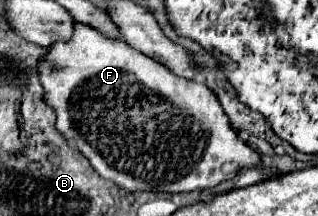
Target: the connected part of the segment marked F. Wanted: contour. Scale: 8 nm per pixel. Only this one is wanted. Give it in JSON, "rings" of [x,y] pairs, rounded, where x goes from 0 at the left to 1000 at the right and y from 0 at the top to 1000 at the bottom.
{"rings":[[[245,106],[245,144],[233,153],[233,181],[220,181],[220,199],[176,199],[170,218],[157,218],[151,255],[126,273],[126,375],[138,394],[145,421],[145,468],[157,477],[157,495],[176,514],[182,560],[176,588],[182,606],[220,644],[245,699],[258,699],[258,718],[283,745],[283,764],[327,819],[358,838],[371,866],[396,875],[396,884],[497,884],[497,894],[597,894],[610,875],[660,875],[692,856],[698,838],[736,829],[748,810],[755,782],[786,773],[786,764],[811,764],[818,755],[818,718],[780,681],[774,662],[748,653],[742,606],[730,597],[698,486],[686,477],[686,458],[673,449],[673,431],[648,403],[648,394],[623,394],[616,375],[591,375],[572,366],[560,347],[547,347],[528,310],[509,310],[509,292],[459,264],[453,245],[415,227],[396,190],[384,199],[358,199],[358,181],[333,181],[327,162],[308,162],[308,144],[289,144],[289,125],[264,125],[258,106]]]}

